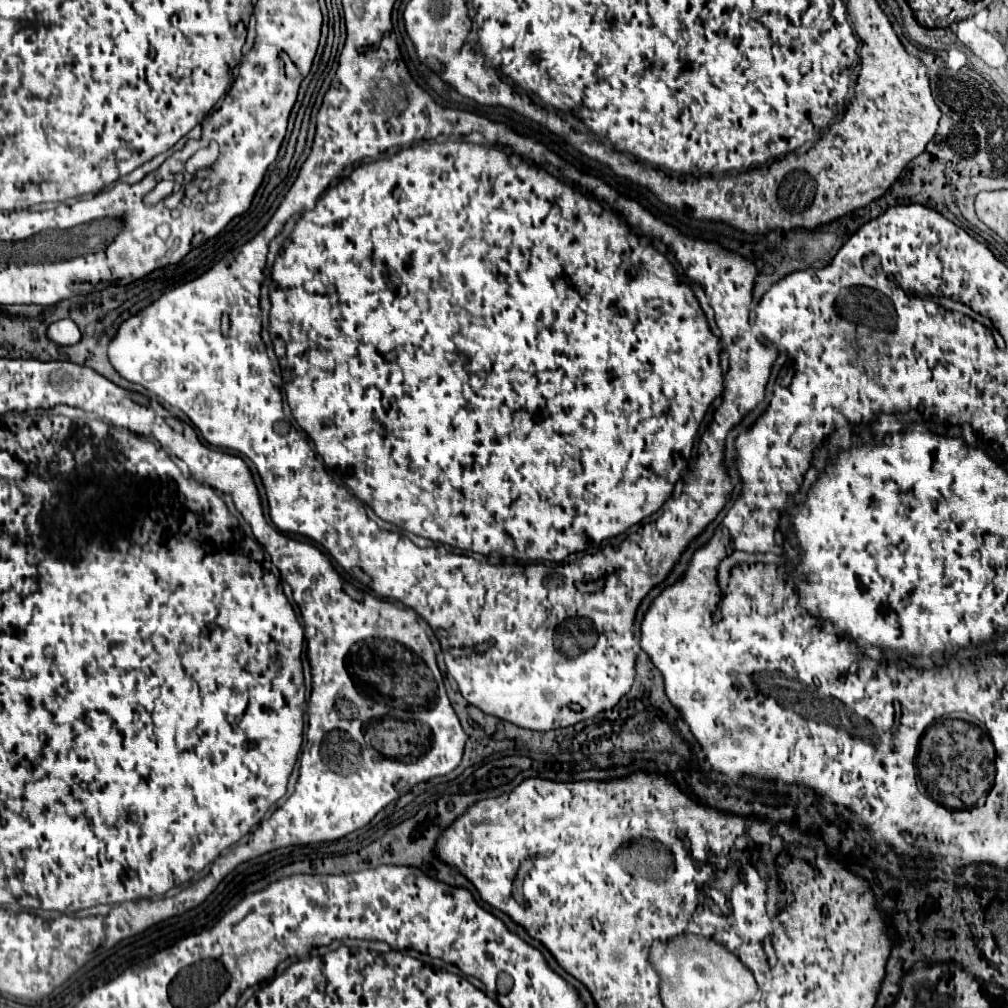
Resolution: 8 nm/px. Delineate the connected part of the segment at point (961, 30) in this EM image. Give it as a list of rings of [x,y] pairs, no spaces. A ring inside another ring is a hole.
[[[963,20],[957,24],[957,38],[967,46],[973,48],[973,54],[981,58],[985,64],[997,68],[1005,64],[1005,50],[1003,44],[989,32],[975,26],[973,20]]]

